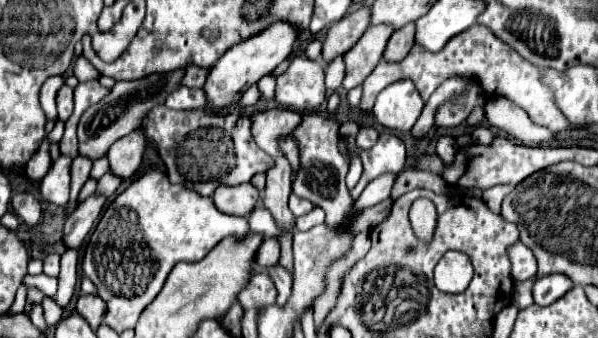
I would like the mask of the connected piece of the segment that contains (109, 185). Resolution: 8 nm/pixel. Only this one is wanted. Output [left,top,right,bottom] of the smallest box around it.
[95,172,121,196]

